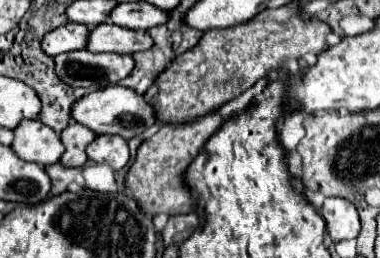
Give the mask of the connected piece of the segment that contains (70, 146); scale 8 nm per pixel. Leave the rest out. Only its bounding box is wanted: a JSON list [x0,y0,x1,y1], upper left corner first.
[61,123,97,167]

